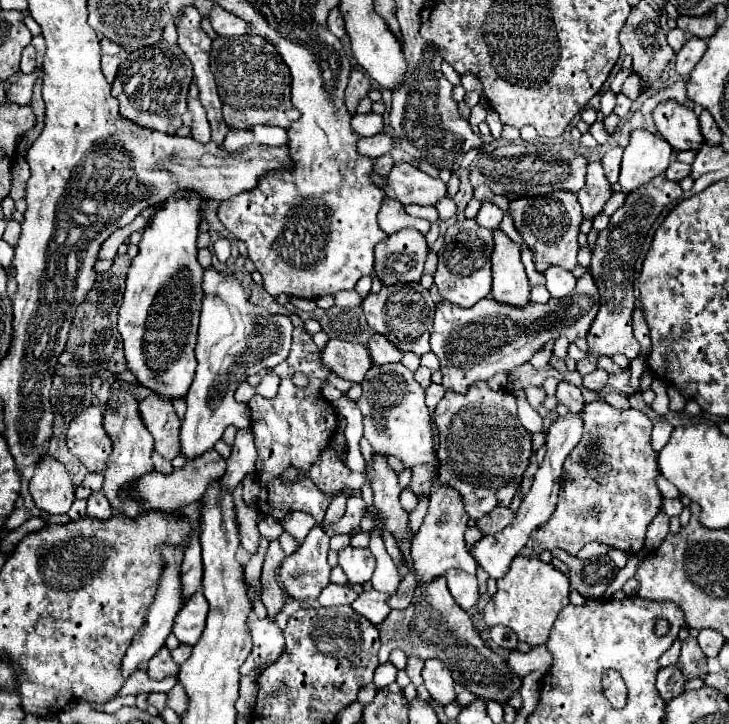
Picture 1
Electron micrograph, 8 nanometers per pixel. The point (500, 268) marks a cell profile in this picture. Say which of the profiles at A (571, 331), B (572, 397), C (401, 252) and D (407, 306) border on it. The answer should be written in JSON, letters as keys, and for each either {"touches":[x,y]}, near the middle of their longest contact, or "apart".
{"A":{"touches":[508,303]},"B":"apart","C":"apart","D":"apart"}

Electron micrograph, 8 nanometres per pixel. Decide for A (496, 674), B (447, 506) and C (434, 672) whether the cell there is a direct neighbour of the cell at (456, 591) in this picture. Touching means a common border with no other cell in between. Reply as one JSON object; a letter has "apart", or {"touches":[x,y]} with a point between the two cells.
{"A":{"touches":[452,595]},"B":{"touches":[461,570]},"C":"apart"}

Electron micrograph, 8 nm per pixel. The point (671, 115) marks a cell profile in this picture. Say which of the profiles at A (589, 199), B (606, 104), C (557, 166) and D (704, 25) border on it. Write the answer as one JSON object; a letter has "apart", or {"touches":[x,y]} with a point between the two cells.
{"A":"apart","B":"apart","C":"apart","D":"apart"}

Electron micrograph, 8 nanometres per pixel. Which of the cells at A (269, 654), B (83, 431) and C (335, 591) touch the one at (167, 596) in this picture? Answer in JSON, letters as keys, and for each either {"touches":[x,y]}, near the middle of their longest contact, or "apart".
{"A":"apart","B":"apart","C":"apart"}

